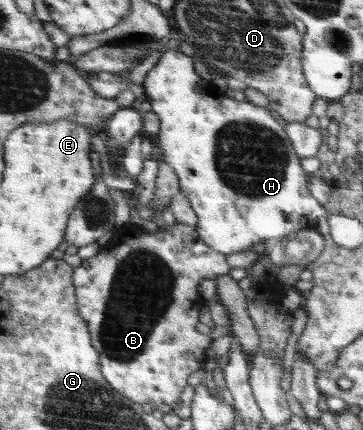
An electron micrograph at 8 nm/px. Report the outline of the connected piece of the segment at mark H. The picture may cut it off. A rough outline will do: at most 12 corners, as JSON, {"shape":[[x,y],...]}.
{"shape":[[163,51],[154,142],[226,256],[328,213],[267,109]]}

